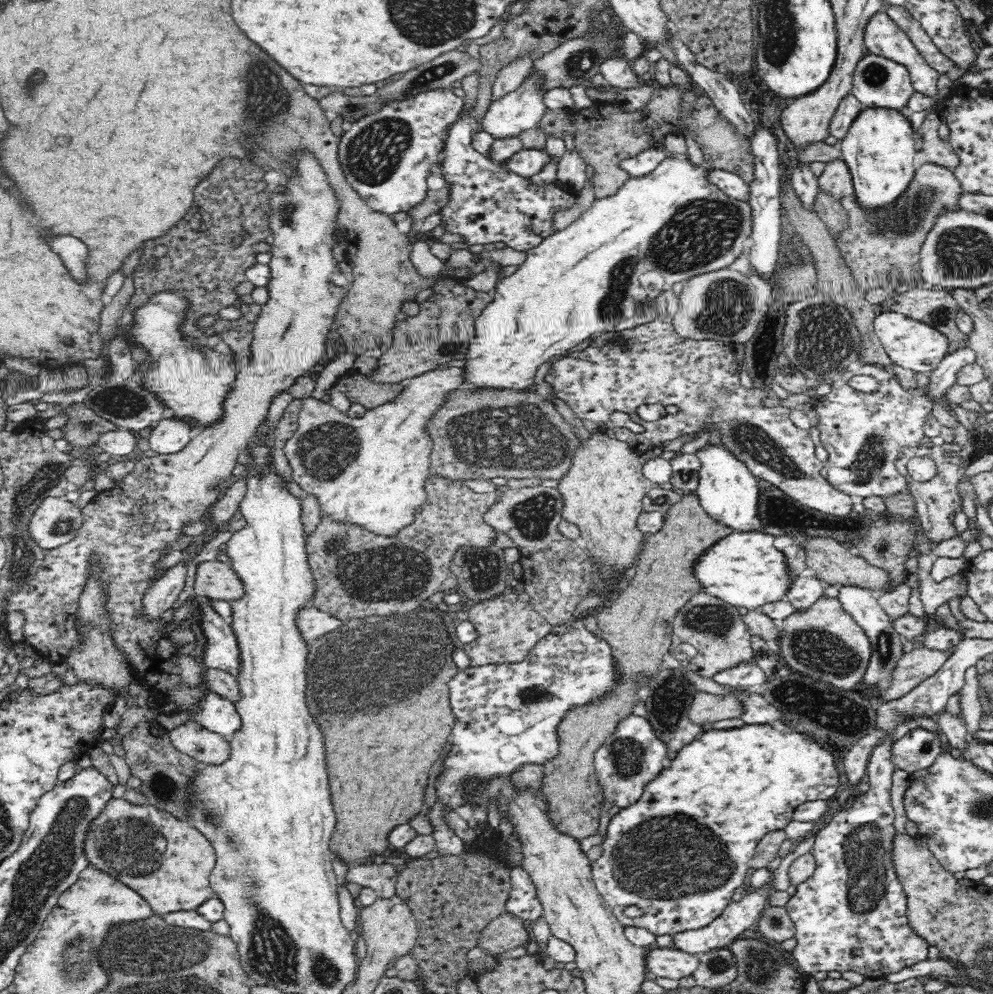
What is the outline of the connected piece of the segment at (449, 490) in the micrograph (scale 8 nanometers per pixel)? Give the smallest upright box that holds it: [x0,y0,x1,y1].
[306,475,506,620]

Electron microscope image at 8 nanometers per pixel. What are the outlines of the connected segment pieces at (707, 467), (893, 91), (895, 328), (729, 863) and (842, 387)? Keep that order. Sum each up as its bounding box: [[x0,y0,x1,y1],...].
[[693,444,766,533],[851,54,914,113],[874,312,951,373],[591,724,840,937],[813,364,933,500]]

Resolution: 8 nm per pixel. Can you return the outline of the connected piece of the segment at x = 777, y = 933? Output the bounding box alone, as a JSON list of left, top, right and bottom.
[756,906,795,944]

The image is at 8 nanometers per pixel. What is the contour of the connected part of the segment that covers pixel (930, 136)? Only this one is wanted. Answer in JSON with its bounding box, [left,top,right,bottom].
[918,110,960,170]

